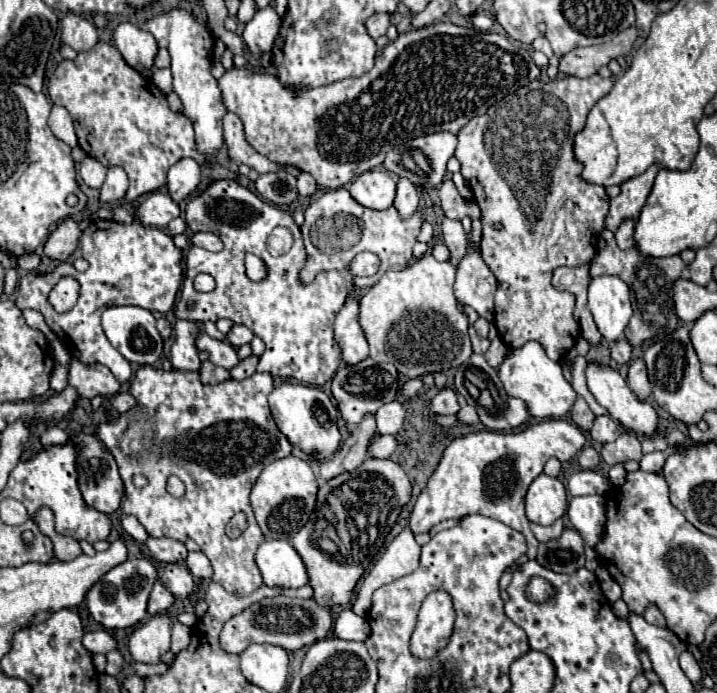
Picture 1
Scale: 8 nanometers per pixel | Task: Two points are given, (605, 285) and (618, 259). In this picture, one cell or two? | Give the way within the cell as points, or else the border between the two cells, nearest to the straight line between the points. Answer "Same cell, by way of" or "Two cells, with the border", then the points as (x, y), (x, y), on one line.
Two cells, with the border (592, 279), (597, 278), (597, 276), (613, 275), (621, 278), (629, 286), (633, 297), (634, 314), (625, 330), (624, 339)

